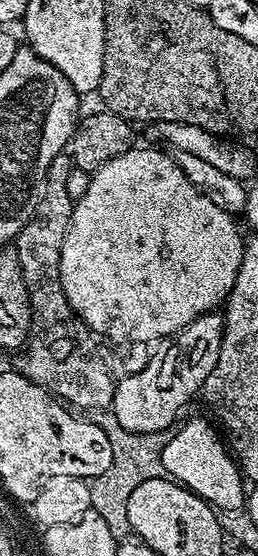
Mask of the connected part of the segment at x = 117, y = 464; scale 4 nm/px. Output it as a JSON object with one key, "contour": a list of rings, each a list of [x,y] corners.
{"contour":[[[107,416],[101,422],[111,445],[112,462],[101,475],[89,480],[91,490],[92,511],[100,514],[111,525],[116,535],[123,536],[130,531],[129,520],[126,519],[126,502],[129,501],[131,491],[140,483],[159,477],[164,473],[161,463],[162,443],[157,443],[158,437],[152,433],[129,432],[119,426],[116,419]]]}

